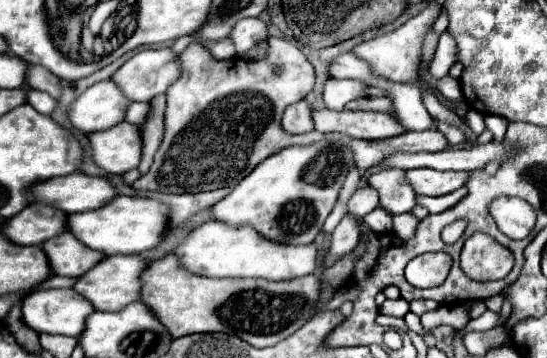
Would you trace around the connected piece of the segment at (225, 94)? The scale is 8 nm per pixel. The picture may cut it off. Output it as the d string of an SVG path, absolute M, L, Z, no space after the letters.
M270 38L270 50L268 58L260 62L246 62L242 58L232 60L216 60L206 48L200 44L190 44L178 58L180 62L180 78L168 88L166 96L166 132L164 140L158 148L158 154L154 156L154 164L150 166L150 172L142 178L138 178L132 188L134 190L150 190L150 192L164 192L164 194L196 194L196 192L208 192L216 188L234 188L246 174L250 174L262 160L268 156L288 148L288 146L310 146L314 142L344 142L350 152L354 154L354 162L360 168L360 172L366 172L374 162L380 162L382 158L388 158L394 152L440 152L446 150L448 140L438 130L424 130L424 132L404 132L396 138L384 138L374 142L362 142L354 140L350 136L342 136L339 133L322 134L316 130L308 134L292 135L282 130L281 119L286 107L303 99L314 86L314 68L306 60L300 48L296 48L290 40L284 38Z

